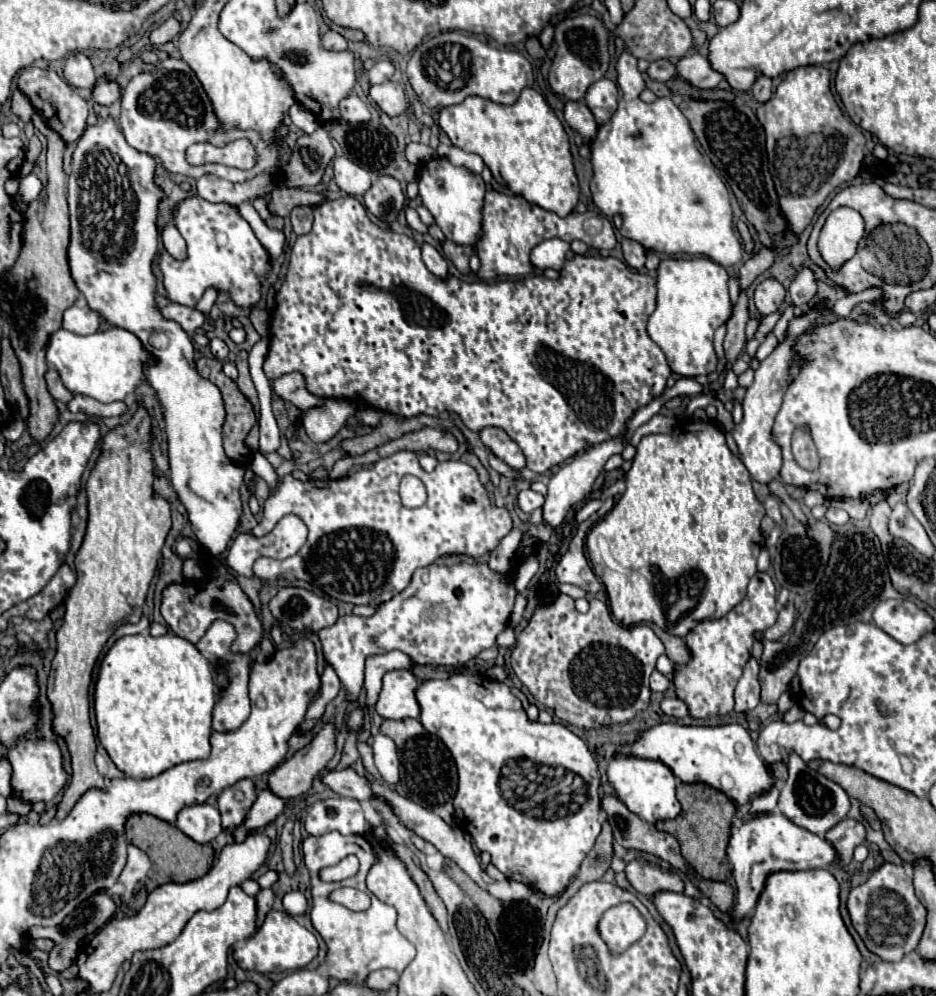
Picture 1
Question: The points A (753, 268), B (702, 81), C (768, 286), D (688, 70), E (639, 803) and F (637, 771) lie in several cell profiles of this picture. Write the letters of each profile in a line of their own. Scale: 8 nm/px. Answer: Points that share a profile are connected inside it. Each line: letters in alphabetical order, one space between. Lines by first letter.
A
B D
C
E F

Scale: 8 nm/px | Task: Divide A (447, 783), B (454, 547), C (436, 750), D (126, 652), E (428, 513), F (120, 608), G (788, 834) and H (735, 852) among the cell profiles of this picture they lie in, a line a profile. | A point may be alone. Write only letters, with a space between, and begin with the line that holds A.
A C
B E
D
F
G H

